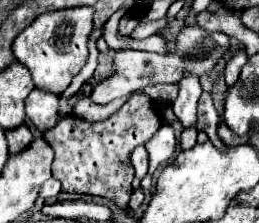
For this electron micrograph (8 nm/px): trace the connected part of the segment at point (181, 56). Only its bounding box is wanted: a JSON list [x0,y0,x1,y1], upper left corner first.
[89,25,231,105]

